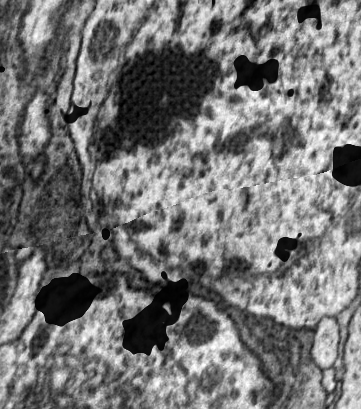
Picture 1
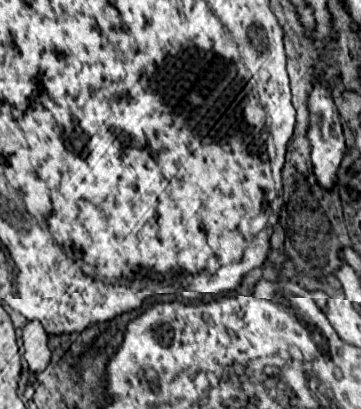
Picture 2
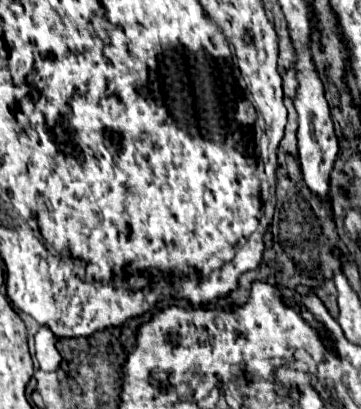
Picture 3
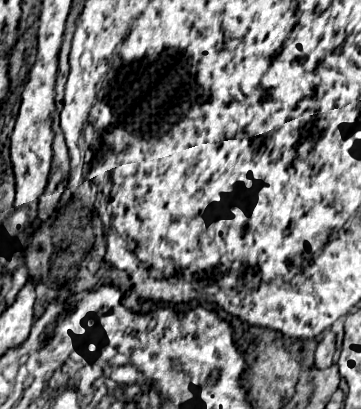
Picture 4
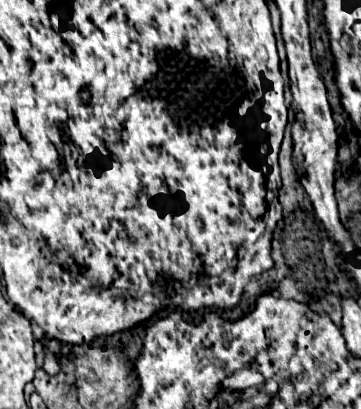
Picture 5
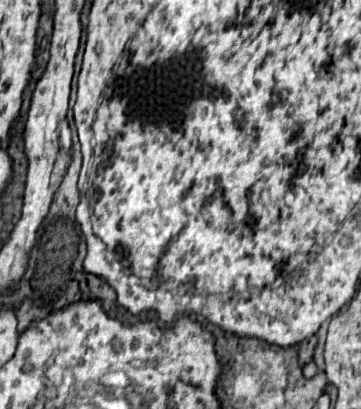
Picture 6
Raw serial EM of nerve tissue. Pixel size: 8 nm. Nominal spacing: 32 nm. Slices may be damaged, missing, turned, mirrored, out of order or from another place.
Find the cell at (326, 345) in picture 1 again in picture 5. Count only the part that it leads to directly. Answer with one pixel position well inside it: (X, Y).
(50, 364)

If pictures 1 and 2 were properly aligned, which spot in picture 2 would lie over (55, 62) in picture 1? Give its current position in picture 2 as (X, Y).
(305, 61)

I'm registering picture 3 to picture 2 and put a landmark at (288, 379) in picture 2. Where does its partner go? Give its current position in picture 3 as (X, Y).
(297, 380)

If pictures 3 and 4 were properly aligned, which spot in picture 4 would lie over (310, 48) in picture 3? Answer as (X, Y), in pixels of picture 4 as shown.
(37, 51)

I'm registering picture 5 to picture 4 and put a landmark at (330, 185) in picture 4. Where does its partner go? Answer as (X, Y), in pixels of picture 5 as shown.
(43, 188)

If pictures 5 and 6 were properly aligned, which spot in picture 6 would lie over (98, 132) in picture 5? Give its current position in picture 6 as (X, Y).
(262, 132)

